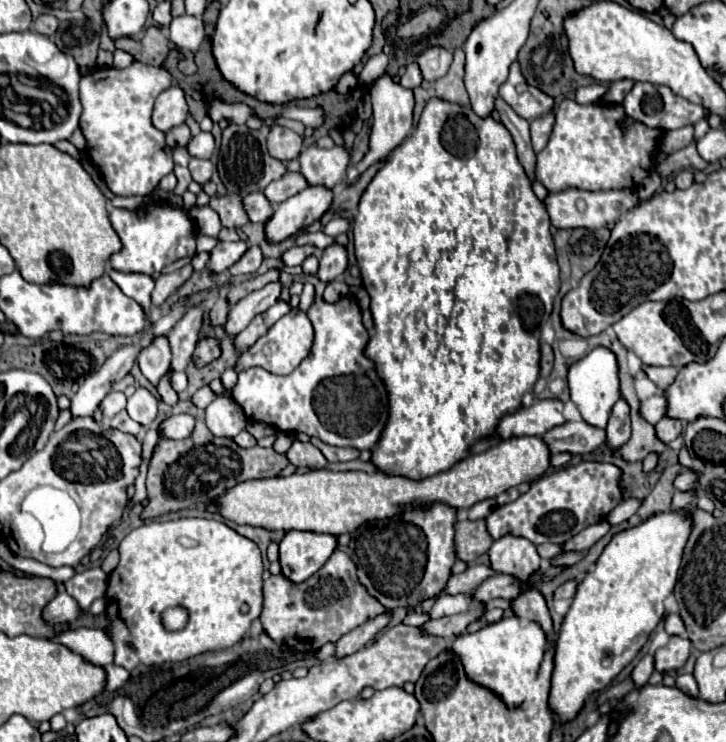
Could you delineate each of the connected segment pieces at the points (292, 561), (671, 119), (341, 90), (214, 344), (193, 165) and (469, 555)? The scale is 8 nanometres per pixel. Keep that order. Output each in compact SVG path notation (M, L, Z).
M286 532L280 540L282 574L292 582L304 582L318 572L336 550L336 538L316 532Z
M636 82L622 104L628 118L644 122L650 128L676 130L694 126L704 118L702 106L676 96L668 86L654 86L650 82Z
M348 72L348 74L344 74L344 76L340 78L340 82L336 84L334 90L336 90L338 94L348 94L350 90L356 88L356 80L358 80L358 78L356 78L352 72Z
M202 336L196 342L194 354L192 354L192 362L194 362L196 368L202 368L202 366L212 364L212 360L218 360L220 354L222 354L220 340L218 338L210 338L210 336Z
M190 158L190 166L188 168L192 172L192 180L198 182L200 186L204 186L210 180L212 170L214 170L210 160L198 160L198 158Z
M462 518L456 524L456 554L460 560L472 564L478 556L488 552L492 538L486 528L486 520L468 520Z

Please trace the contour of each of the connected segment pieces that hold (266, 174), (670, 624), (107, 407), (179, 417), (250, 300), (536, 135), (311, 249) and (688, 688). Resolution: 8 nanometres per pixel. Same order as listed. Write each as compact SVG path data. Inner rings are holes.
M230 124L222 130L222 146L220 146L220 160L218 160L218 174L228 190L228 194L252 194L262 192L272 180L278 180L286 174L284 162L272 158L266 152L266 136L268 128L262 126L260 130L250 130L248 126Z
M666 614L664 628L666 628L666 632L686 632L684 622L682 622L682 618L678 614Z
M112 390L102 402L100 402L100 410L106 418L112 418L116 416L118 412L122 412L126 408L126 396L122 392L116 392Z
M176 414L176 416L170 416L162 422L162 432L166 438L174 438L174 440L182 440L182 438L188 438L194 430L194 416L190 414Z
M276 280L276 282L266 284L266 286L260 288L260 290L250 292L250 294L244 296L242 300L238 300L236 306L232 306L232 312L230 312L230 316L228 316L226 332L228 332L228 334L238 334L238 332L242 332L256 314L266 312L266 310L280 298L280 290L282 290L282 284Z
M548 112L530 122L530 136L532 136L534 152L540 152L548 144L552 128L554 128L554 112Z
M310 244L308 246L292 246L288 252L284 252L282 260L286 266L296 266L296 264L302 264L312 254L320 254L320 250Z
M684 674L684 676L676 676L676 688L680 688L684 694L688 694L690 698L698 696L698 686L692 674Z

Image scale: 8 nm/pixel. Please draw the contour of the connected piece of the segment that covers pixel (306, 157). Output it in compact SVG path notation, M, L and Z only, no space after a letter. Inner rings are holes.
M348 132L348 152L340 146L334 146L330 150L318 148L316 144L304 148L298 156L300 168L308 184L322 184L328 188L334 188L342 178L348 168L350 160L350 148L354 142L354 134Z

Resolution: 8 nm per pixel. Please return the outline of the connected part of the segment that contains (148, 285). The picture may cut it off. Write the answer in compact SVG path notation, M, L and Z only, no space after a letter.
M108 268L108 276L120 286L120 290L134 298L144 310L146 314L150 312L150 294L152 294L152 288L154 288L154 280L150 276L144 276L144 274L122 274L122 272L116 272L112 268Z

